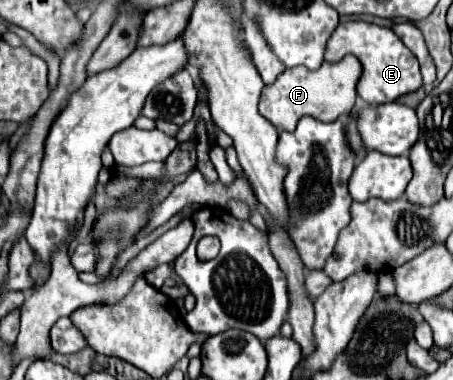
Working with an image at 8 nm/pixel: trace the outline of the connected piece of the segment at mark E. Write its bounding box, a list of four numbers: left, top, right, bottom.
[324,20,422,104]

